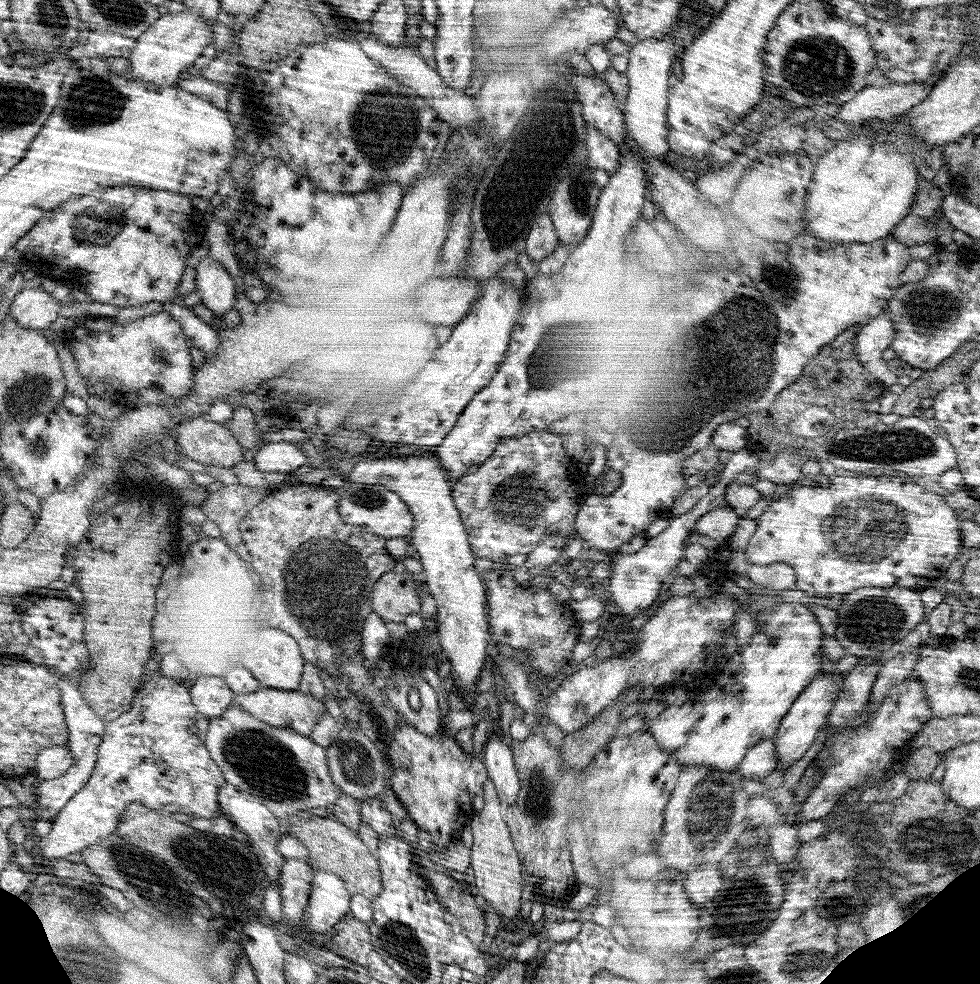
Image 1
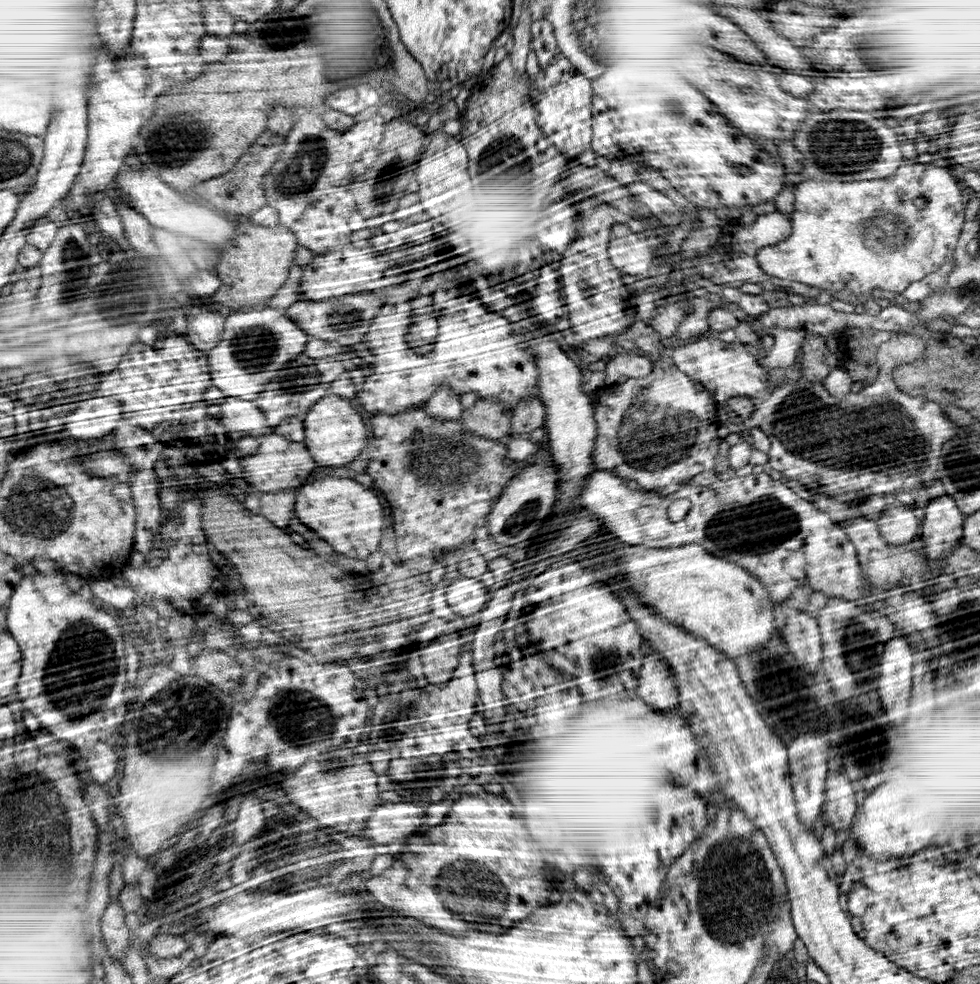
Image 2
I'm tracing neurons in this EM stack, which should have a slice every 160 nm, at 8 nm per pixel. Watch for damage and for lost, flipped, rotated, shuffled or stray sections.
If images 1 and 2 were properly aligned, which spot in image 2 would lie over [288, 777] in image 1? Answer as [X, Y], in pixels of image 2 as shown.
[263, 332]

